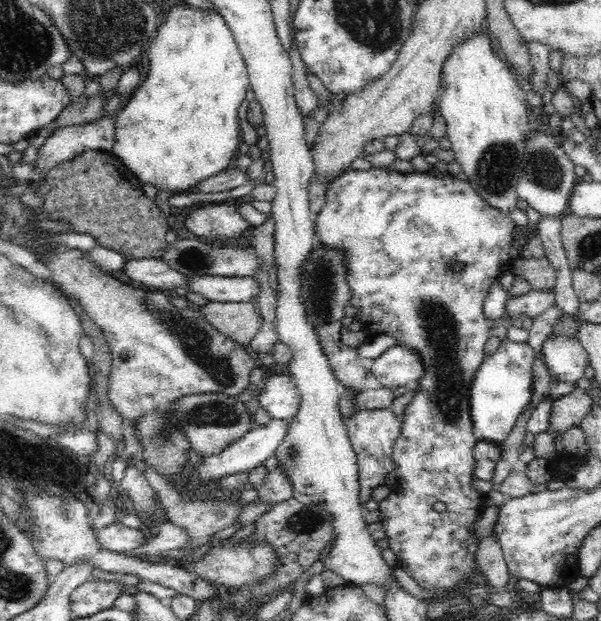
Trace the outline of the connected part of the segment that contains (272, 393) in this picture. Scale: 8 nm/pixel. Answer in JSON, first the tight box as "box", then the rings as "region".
{"box":[258,372,300,420],"region":[[[286,372],[270,376],[261,383],[258,404],[268,411],[271,420],[290,420],[300,410],[300,393]]]}

